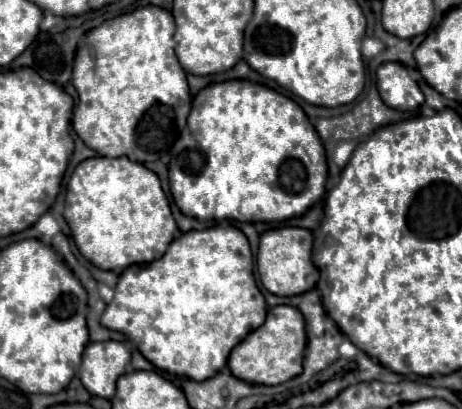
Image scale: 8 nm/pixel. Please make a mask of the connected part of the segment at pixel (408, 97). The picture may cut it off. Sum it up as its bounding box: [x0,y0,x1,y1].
[377,62,425,110]

